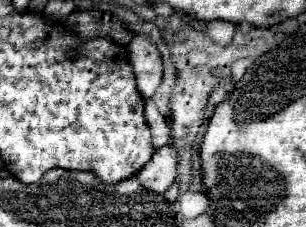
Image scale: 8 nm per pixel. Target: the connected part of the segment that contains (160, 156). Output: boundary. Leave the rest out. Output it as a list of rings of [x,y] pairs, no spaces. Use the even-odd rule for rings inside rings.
[[[169,144],[155,150],[153,158],[137,172],[137,180],[149,192],[161,196],[177,176],[177,150]]]

